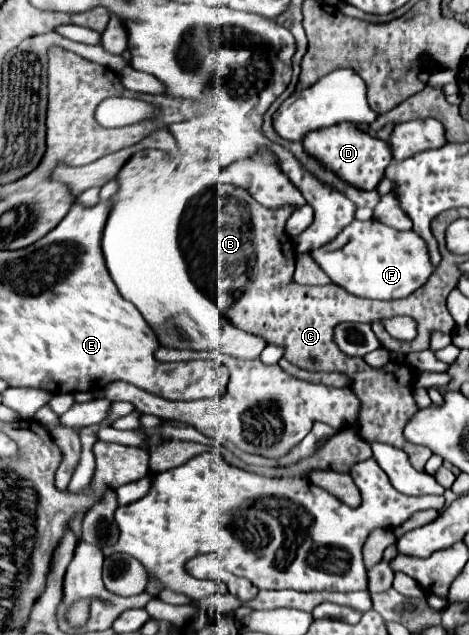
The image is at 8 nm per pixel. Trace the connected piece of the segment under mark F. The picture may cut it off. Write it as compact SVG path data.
M354 220L348 228L348 242L338 250L318 248L312 252L316 262L322 270L330 276L332 282L346 288L348 292L364 298L378 298L378 300L392 300L404 298L426 284L434 266L430 264L426 242L414 232L400 232L388 228L376 220L358 222Z

